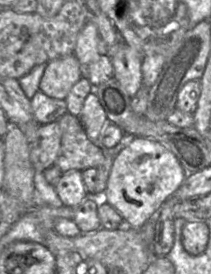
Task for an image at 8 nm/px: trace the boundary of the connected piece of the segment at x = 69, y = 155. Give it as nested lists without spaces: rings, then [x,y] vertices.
[[[67,112],[57,121],[62,137],[59,154],[53,165],[58,166],[62,174],[69,170],[97,168],[103,162],[106,151],[110,150],[105,150],[88,138],[79,116]]]

